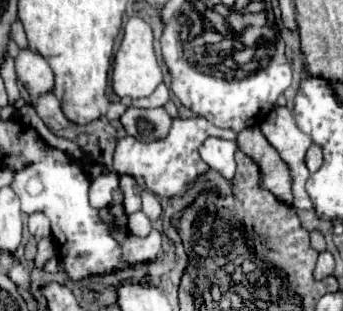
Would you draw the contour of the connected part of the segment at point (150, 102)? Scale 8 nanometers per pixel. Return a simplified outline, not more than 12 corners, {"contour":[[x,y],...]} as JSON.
{"contour":[[161,83],[149,97],[135,99],[133,107],[163,107],[169,91]]}

